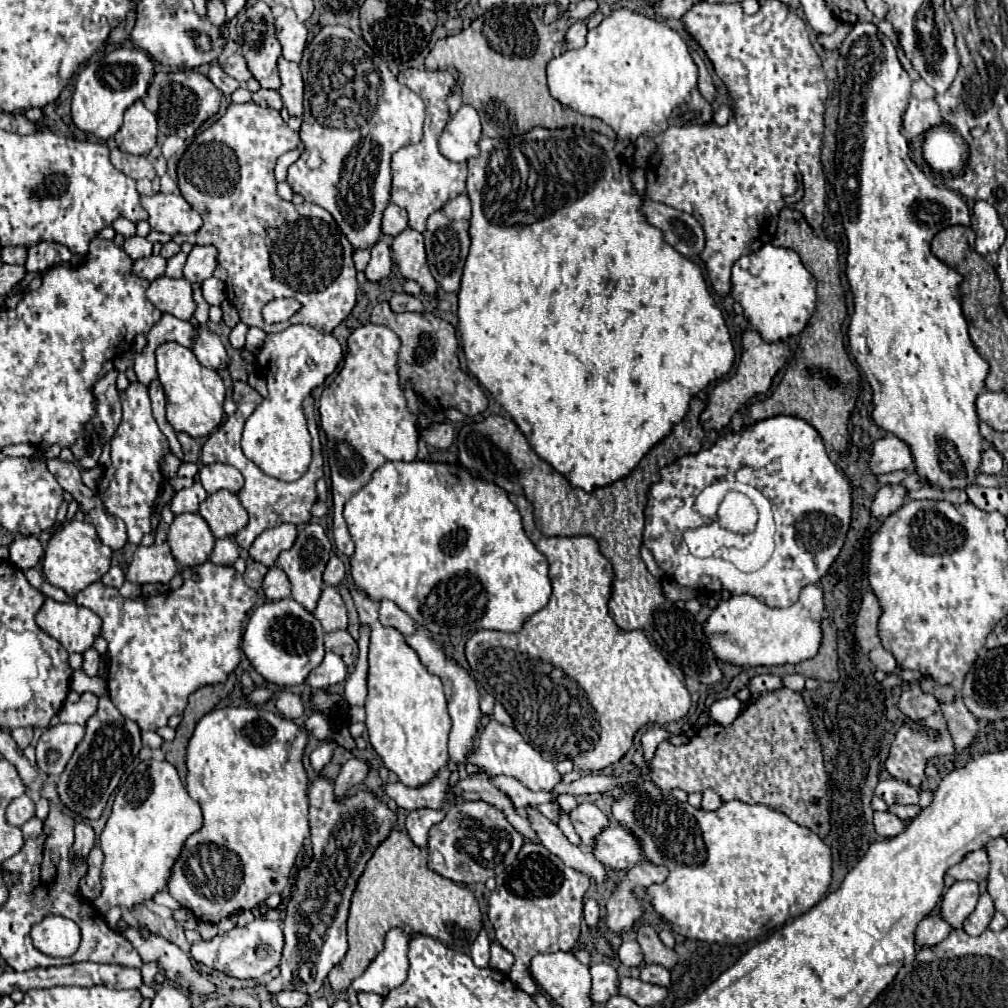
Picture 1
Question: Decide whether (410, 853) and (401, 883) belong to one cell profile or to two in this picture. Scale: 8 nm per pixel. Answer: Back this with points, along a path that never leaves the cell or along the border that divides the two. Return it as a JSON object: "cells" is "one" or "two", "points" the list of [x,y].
{"cells":"one","points":[[401,868]]}

